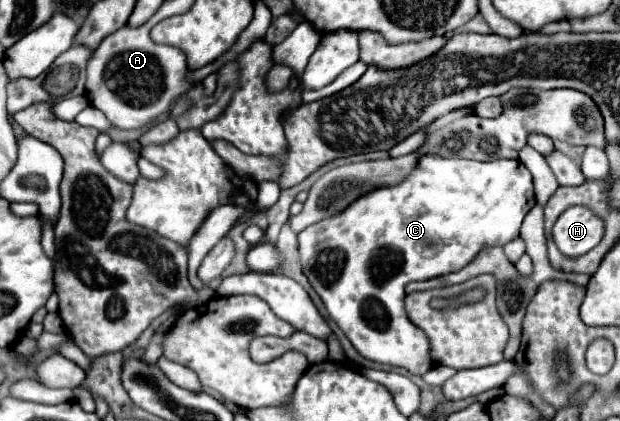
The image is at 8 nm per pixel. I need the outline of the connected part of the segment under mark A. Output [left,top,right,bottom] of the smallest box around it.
[87,24,191,128]

